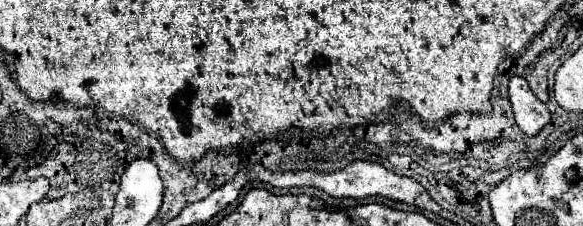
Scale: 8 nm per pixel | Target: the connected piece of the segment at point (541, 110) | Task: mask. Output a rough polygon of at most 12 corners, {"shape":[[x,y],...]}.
{"shape":[[522,76],[510,80],[516,124],[536,136],[550,122],[548,108]]}

